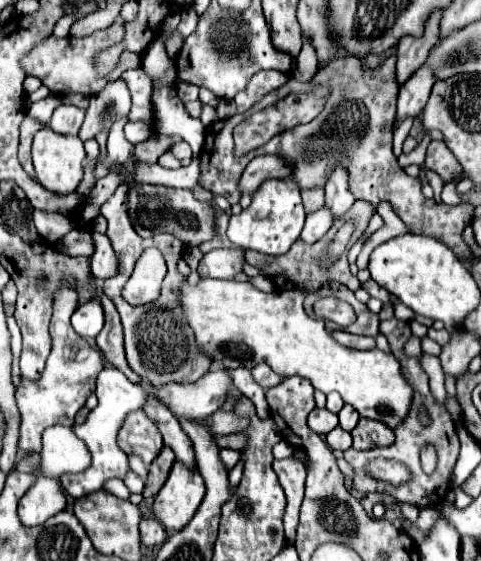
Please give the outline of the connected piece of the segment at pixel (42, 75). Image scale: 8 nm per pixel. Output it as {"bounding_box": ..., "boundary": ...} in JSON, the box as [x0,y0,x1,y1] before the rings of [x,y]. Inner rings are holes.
{"bounding_box":[21,20,141,96],"boundary":[[[117,20],[113,26],[105,28],[105,30],[97,30],[91,36],[85,38],[75,38],[75,36],[67,36],[67,38],[55,38],[49,36],[43,44],[37,44],[23,60],[21,66],[27,74],[37,76],[49,90],[53,90],[53,94],[69,94],[65,90],[77,90],[85,96],[95,96],[97,92],[101,92],[101,88],[108,81],[115,81],[129,68],[139,68],[141,58],[133,52],[123,52],[119,56],[119,62],[115,66],[115,70],[109,76],[97,76],[97,56],[99,52],[103,52],[105,48],[113,46],[115,42],[119,42],[123,38],[123,20]]]}

